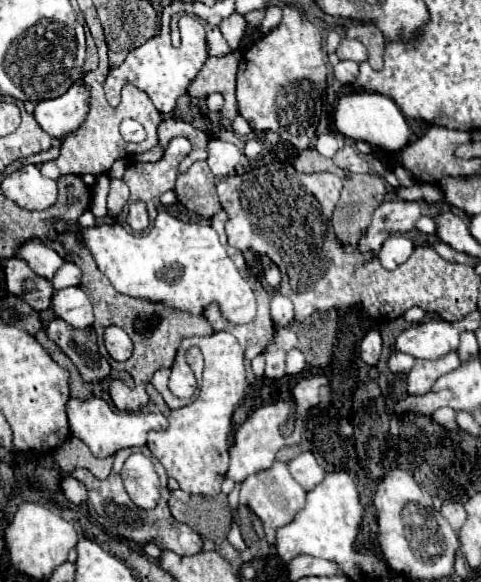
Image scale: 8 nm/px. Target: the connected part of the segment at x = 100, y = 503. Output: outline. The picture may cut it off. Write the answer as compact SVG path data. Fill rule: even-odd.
M134 447L134 449L120 449L118 453L114 453L114 465L112 471L108 475L108 479L96 479L90 471L86 469L76 469L72 473L74 479L78 479L80 483L86 485L88 489L88 513L104 527L104 531L112 537L120 537L120 539L128 539L128 541L138 541L138 545L146 545L146 543L154 543L158 545L162 551L174 551L178 555L196 555L202 551L202 535L198 535L194 529L190 529L186 523L176 521L174 517L170 517L170 509L168 509L168 487L166 487L166 473L164 467L158 463L156 457L152 457L152 453L148 451L148 447ZM132 453L142 453L146 455L152 463L154 469L160 477L160 501L154 509L138 509L132 499L128 497L122 479L120 479L120 469L124 465L124 461L128 459L128 455Z

